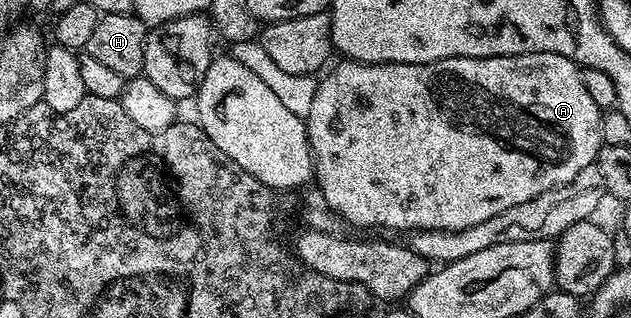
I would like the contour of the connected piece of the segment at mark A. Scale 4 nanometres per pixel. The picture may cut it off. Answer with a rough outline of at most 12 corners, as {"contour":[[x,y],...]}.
{"contour":[[560,54],[346,60],[325,207],[468,230],[597,161]]}

